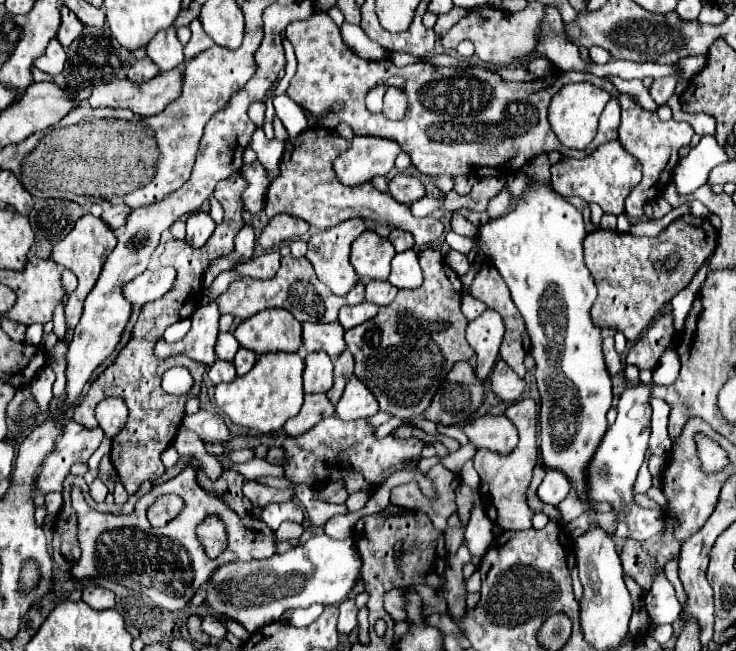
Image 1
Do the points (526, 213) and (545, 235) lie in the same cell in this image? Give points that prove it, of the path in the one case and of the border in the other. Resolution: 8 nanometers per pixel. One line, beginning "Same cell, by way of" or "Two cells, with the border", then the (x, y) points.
Same cell, by way of (534, 225)

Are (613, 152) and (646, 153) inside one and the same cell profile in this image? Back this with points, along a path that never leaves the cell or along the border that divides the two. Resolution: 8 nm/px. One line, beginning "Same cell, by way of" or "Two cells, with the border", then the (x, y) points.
Two cells, with the border (618, 139), (620, 144), (633, 157), (639, 160), (642, 167), (641, 182), (625, 199), (625, 212)

